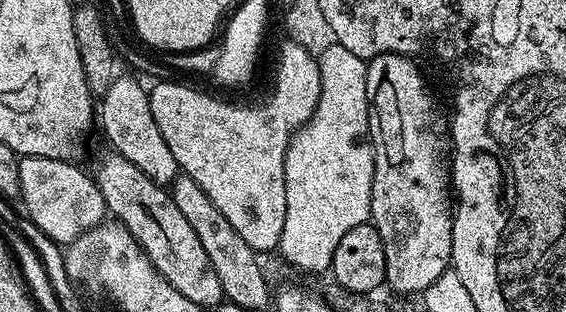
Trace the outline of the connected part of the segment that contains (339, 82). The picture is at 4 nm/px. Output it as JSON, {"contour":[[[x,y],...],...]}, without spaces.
{"contour":[[[329,42],[317,56],[321,93],[311,118],[294,132],[285,155],[285,185],[287,186],[287,218],[283,218],[283,234],[279,252],[289,264],[305,272],[328,273],[333,267],[333,255],[343,242],[347,230],[369,220],[371,186],[375,174],[373,146],[369,139],[368,63],[359,54],[351,54],[347,46]]]}

